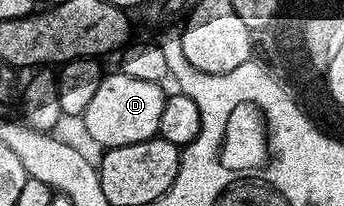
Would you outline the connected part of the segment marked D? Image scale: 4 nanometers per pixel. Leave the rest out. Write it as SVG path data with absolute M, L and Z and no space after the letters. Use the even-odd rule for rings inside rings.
M118 70L112 72L112 76L111 73L104 75L89 106L85 106L83 111L84 124L90 137L99 142L104 150L152 140L159 135L161 110L165 110L168 98L168 93L163 92L164 85L141 82Z

